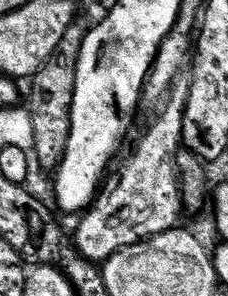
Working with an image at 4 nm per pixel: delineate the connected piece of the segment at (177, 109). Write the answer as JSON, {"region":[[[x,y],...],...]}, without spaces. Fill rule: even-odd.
{"region":[[[179,76],[164,105],[157,111],[159,114],[154,123],[139,140],[134,155],[123,164],[122,175],[115,180],[114,187],[107,194],[106,191],[99,193],[93,205],[81,215],[82,223],[72,234],[72,242],[86,261],[105,264],[118,250],[160,236],[179,225],[178,217],[183,217],[184,211],[176,156],[182,146],[184,112],[189,95],[189,77]]]}

